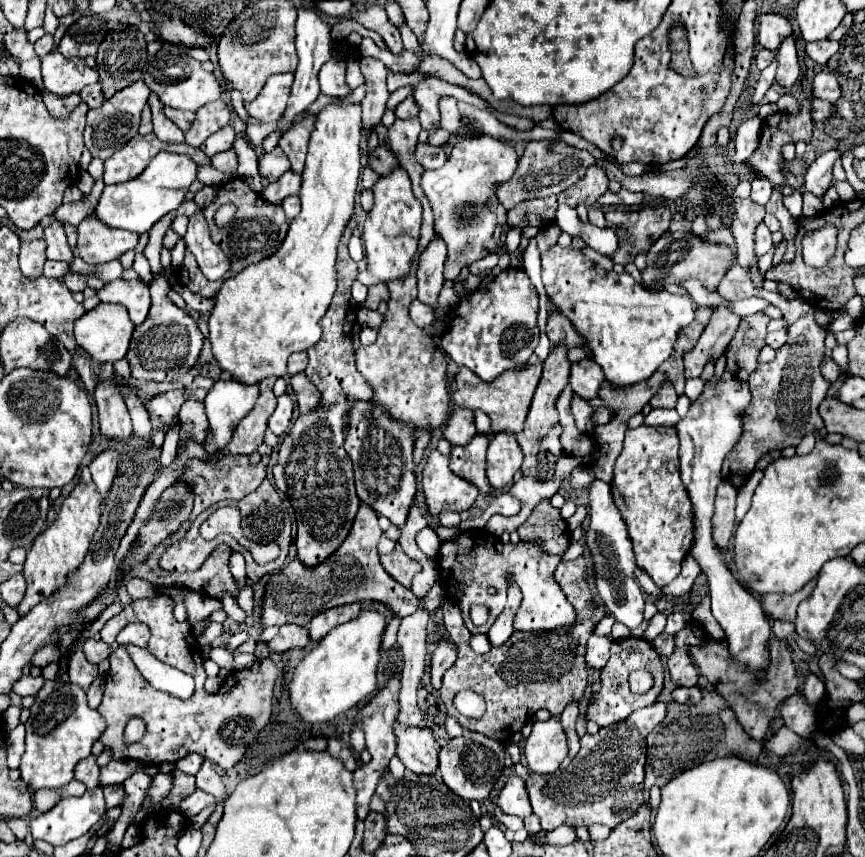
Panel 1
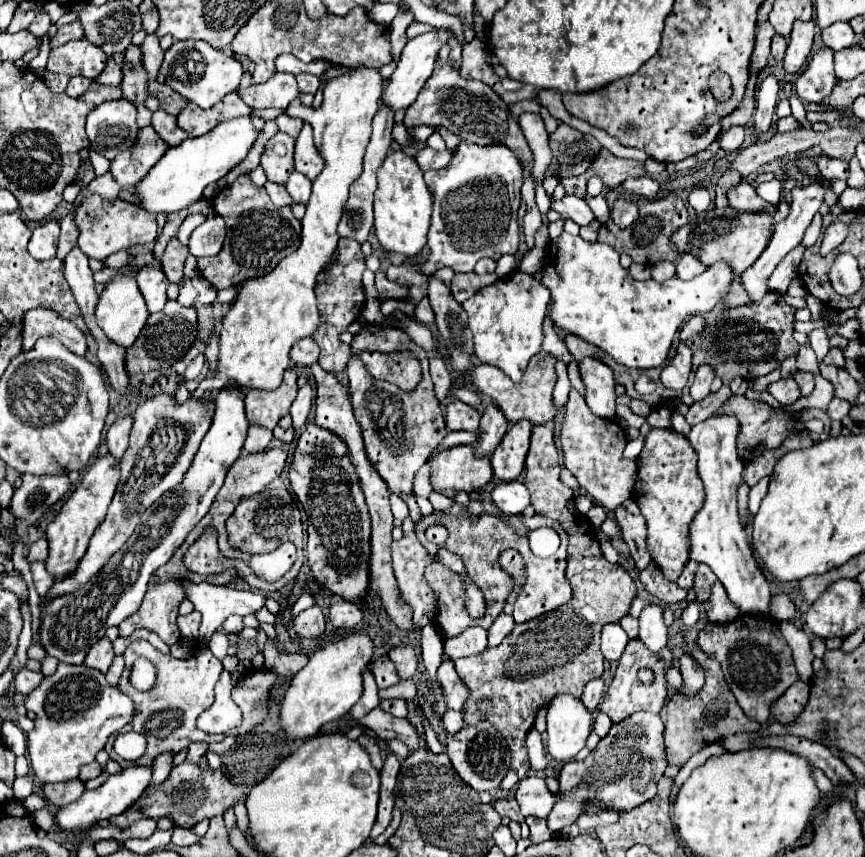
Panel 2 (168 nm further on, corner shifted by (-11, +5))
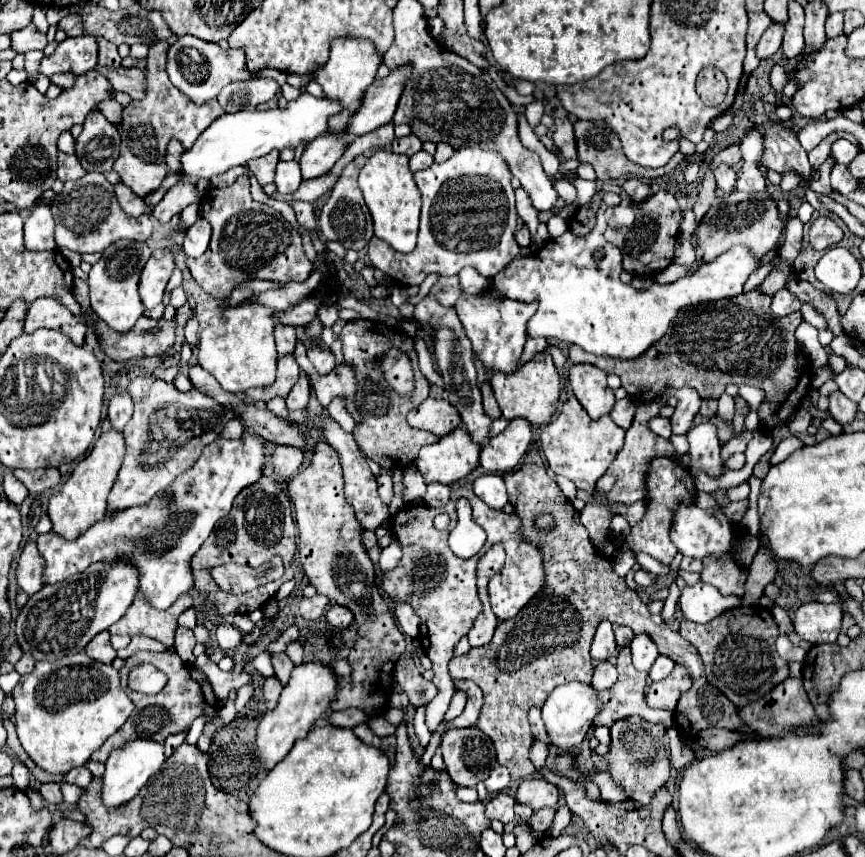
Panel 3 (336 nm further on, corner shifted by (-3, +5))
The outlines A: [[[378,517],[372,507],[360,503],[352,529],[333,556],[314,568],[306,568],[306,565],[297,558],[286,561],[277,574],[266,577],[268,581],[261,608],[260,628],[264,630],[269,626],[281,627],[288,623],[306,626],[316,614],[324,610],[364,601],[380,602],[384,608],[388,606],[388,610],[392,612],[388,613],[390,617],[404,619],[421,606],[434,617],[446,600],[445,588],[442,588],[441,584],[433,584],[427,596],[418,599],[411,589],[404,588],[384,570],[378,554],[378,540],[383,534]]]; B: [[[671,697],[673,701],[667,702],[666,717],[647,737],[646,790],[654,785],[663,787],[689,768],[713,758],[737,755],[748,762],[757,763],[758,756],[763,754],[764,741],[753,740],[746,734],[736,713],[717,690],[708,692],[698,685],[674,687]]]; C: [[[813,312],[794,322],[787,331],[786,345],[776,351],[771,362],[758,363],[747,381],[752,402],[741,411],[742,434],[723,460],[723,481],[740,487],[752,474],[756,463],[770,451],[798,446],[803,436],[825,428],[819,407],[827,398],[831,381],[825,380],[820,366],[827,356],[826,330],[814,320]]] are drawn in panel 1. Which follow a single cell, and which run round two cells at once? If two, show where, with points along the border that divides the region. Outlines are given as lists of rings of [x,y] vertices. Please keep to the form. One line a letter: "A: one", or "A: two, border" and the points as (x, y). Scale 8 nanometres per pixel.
A: one
B: two, border (701, 689), (700, 699), (693, 704), (673, 701)
C: one

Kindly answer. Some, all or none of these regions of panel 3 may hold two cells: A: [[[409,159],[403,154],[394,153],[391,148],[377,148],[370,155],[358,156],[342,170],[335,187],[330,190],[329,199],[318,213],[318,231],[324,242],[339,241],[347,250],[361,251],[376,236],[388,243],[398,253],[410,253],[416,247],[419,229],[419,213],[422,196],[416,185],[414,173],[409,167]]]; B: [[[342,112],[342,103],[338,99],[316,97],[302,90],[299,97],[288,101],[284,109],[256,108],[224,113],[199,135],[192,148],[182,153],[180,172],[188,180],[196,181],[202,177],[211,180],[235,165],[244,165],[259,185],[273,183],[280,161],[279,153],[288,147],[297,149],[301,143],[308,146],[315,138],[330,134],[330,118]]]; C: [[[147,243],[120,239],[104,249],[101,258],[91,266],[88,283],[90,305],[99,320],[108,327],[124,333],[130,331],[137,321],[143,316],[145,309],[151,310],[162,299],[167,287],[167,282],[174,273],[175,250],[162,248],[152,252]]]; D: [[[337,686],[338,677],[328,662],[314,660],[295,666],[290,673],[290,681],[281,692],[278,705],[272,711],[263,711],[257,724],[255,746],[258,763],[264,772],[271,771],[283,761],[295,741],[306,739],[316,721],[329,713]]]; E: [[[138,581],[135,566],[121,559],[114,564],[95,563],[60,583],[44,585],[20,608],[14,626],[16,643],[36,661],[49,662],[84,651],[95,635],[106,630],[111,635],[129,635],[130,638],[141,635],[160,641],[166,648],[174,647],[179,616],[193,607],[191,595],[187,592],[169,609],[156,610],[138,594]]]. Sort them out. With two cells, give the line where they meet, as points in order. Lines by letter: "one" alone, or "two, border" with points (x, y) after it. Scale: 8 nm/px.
A: two, border (368, 155), (359, 171), (357, 183), (372, 218), (374, 235)
B: two, border (279, 152), (273, 149), (270, 150), (257, 158), (253, 158), (246, 165)
C: two, border (152, 252), (141, 270), (137, 285), (141, 302), (146, 308)
D: one
E: two, border (137, 593), (126, 611), (108, 630)

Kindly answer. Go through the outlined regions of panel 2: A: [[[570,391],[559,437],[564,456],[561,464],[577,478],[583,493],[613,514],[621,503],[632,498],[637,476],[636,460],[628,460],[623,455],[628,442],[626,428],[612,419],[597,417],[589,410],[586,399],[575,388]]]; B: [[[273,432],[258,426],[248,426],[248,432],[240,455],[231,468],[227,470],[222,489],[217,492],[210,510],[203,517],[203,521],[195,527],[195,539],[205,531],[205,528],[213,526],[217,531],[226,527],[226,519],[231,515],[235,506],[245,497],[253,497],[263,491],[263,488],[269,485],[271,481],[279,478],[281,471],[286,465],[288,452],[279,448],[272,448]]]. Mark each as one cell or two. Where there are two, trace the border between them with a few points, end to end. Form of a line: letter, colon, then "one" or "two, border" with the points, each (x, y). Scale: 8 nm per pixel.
A: one
B: two, border (271, 447), (256, 452), (242, 455)

